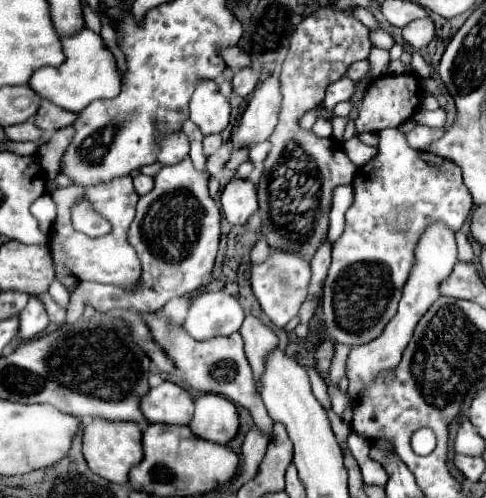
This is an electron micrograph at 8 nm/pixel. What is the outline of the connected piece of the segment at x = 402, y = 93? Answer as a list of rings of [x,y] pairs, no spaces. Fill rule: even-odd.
[[[385,74],[379,78],[373,78],[367,94],[363,98],[359,118],[355,120],[355,126],[358,133],[379,132],[385,128],[397,128],[405,120],[413,116],[413,112],[419,108],[419,80],[413,74]]]

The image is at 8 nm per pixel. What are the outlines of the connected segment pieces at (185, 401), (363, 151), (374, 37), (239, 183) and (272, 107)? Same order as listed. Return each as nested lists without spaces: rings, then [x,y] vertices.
[[[161,382],[159,386],[149,388],[139,406],[149,422],[187,424],[193,418],[191,394],[173,382]]]
[[[355,136],[343,144],[343,150],[345,150],[345,154],[351,158],[351,162],[355,166],[363,166],[367,160],[371,160],[377,154],[377,148],[375,146],[365,146]]]
[[[383,30],[373,32],[373,34],[371,34],[371,42],[373,42],[373,46],[383,48],[383,50],[391,50],[391,46],[395,44],[395,40],[393,40],[387,32],[383,32]]]
[[[235,178],[221,192],[221,210],[231,224],[245,224],[257,210],[257,192],[251,180]]]
[[[269,74],[251,94],[251,100],[241,116],[239,128],[233,134],[233,144],[253,146],[271,136],[279,116],[279,78]]]

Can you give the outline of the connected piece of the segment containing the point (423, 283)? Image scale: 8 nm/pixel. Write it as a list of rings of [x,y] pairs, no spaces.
[[[433,222],[427,226],[425,234],[419,238],[415,248],[415,264],[411,268],[411,274],[407,278],[407,284],[403,288],[403,296],[399,302],[397,314],[391,318],[391,322],[385,326],[383,334],[369,344],[355,346],[347,358],[347,380],[349,380],[349,394],[351,398],[359,398],[363,388],[383,370],[391,370],[399,364],[401,354],[407,346],[407,342],[413,336],[413,330],[419,322],[419,318],[425,314],[425,310],[441,296],[439,286],[441,282],[451,274],[453,266],[458,258],[455,232],[447,228],[443,222]]]

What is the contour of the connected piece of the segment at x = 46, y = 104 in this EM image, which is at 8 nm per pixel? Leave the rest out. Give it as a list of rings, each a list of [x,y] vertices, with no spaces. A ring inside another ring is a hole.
[[[43,100],[39,104],[39,110],[35,114],[35,126],[39,126],[43,132],[53,132],[57,128],[63,128],[63,126],[69,126],[73,124],[77,118],[77,114],[73,112],[67,112],[59,106],[55,106],[53,102],[49,100]]]

